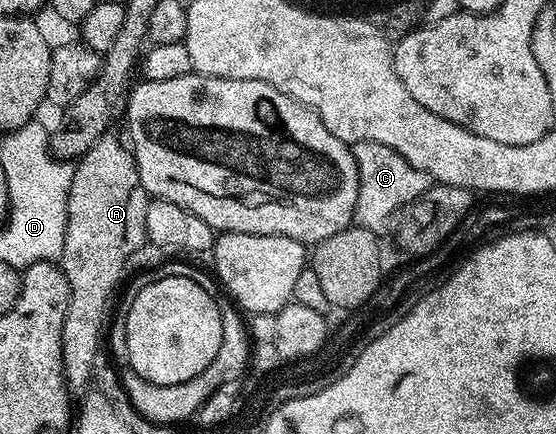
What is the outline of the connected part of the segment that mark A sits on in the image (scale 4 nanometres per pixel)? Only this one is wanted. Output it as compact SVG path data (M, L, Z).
M113 132L102 134L90 150L77 159L73 169L60 259L70 289L68 312L64 312L62 325L62 371L67 391L82 396L92 386L93 361L104 342L102 325L108 322L122 269L126 261L148 242L148 195L142 187L134 151Z

